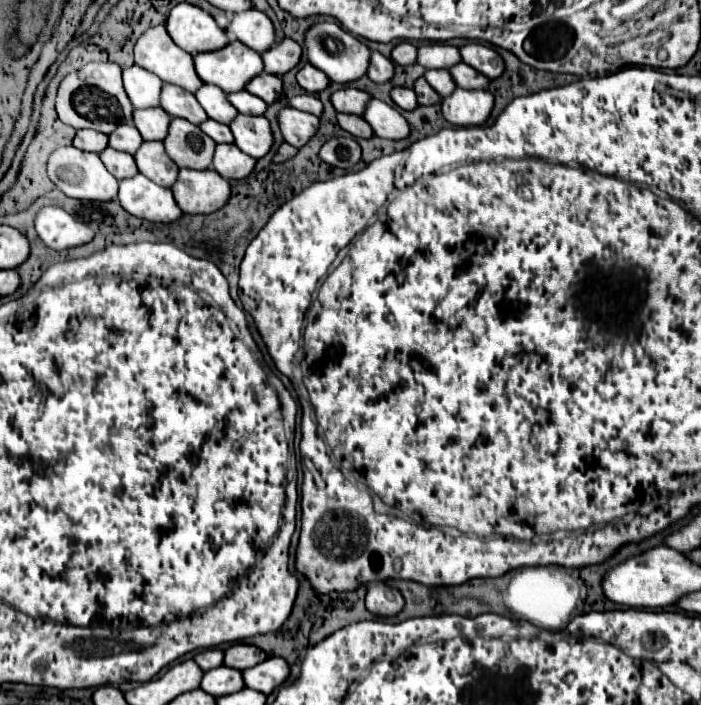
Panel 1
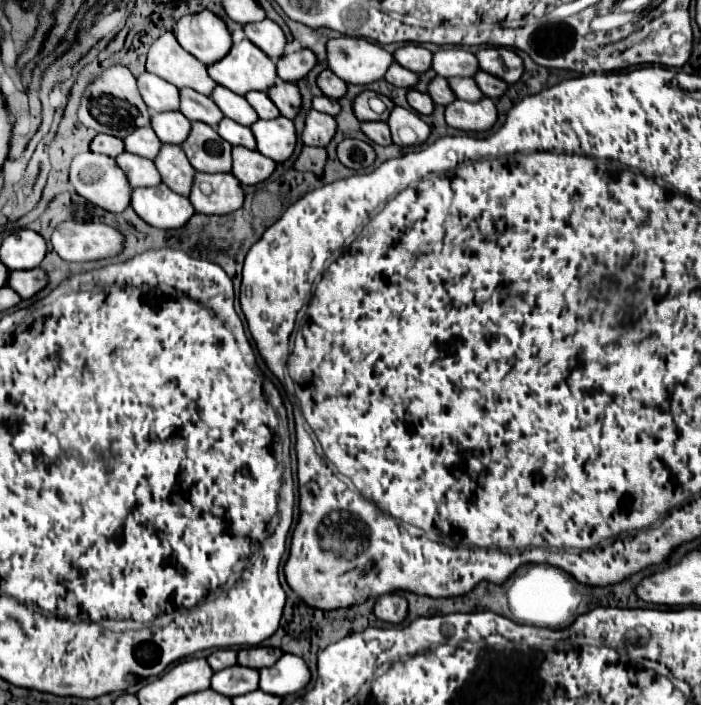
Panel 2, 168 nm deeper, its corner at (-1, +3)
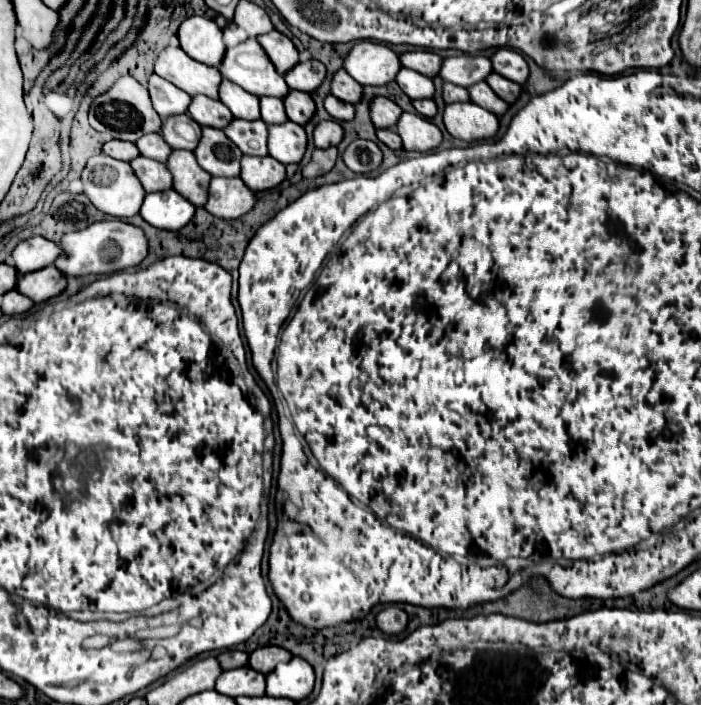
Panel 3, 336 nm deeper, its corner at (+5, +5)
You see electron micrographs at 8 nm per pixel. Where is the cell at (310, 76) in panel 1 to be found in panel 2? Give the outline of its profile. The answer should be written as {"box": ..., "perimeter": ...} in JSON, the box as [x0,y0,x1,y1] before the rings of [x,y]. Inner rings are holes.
{"box":[317,70,347,100],"perimeter":[[[323,70],[319,74],[317,84],[323,90],[323,94],[329,96],[329,98],[333,98],[333,100],[339,100],[339,98],[343,98],[347,94],[347,82],[339,80],[331,70]]]}

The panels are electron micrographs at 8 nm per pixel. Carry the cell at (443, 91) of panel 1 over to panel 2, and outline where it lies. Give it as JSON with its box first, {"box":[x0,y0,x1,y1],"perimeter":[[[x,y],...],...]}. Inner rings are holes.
{"box":[449,78,485,102],"perimeter":[[[449,78],[449,84],[459,100],[477,102],[479,98],[485,98],[485,94],[481,94],[481,90],[473,78]]]}

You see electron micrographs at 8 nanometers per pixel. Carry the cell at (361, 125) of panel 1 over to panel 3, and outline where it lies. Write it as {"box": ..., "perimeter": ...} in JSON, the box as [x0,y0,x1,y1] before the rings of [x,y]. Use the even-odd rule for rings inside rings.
{"box":[375,128,401,148],"perimeter":[[[377,128],[375,130],[375,134],[377,134],[377,138],[385,144],[385,146],[389,146],[389,148],[401,148],[401,138],[397,136],[397,132],[395,130],[391,130],[391,128]]]}

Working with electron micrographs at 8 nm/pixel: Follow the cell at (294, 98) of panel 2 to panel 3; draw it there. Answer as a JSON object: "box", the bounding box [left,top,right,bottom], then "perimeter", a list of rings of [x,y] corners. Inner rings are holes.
{"box":[283,90,315,126],"perimeter":[[[289,90],[287,96],[283,96],[283,104],[285,104],[285,112],[287,112],[289,120],[293,120],[301,126],[315,112],[315,102],[311,100],[311,96],[307,92],[301,92],[301,90]]]}

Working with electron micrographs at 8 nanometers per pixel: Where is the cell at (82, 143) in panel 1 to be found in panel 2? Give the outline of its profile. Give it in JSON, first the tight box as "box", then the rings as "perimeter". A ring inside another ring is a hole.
{"box":[91,134,123,156],"perimeter":[[[97,134],[95,140],[91,142],[91,150],[97,154],[105,154],[105,156],[119,156],[123,150],[123,140],[115,138],[115,136],[107,136],[107,134]]]}

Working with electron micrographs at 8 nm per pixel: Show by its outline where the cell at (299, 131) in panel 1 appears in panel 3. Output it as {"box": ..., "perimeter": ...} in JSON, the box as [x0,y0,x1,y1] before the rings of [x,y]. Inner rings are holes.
{"box":[313,120,343,148],"perimeter":[[[321,120],[313,130],[313,142],[317,148],[329,148],[337,146],[343,138],[341,124],[335,120]]]}

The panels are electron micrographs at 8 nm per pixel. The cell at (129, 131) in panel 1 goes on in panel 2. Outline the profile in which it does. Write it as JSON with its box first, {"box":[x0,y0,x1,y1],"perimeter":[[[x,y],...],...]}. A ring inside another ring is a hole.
{"box":[123,126,161,160],"perimeter":[[[149,126],[135,130],[123,142],[125,142],[125,150],[127,152],[143,156],[143,158],[151,158],[151,160],[159,154],[159,146],[161,146],[157,134]]]}

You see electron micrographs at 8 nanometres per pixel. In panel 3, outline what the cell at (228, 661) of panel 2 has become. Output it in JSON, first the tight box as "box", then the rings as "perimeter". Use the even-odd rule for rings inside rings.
{"box":[217,650,249,670],"perimeter":[[[225,650],[217,656],[219,664],[223,670],[229,670],[229,668],[241,668],[247,664],[247,658],[249,654],[247,652],[241,652],[241,650]]]}

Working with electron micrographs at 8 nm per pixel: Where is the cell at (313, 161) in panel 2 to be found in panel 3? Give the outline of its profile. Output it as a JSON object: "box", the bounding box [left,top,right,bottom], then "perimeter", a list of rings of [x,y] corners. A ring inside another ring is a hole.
{"box":[303,148,337,178],"perimeter":[[[325,148],[325,150],[313,150],[311,154],[311,162],[307,166],[303,166],[303,176],[305,178],[315,178],[321,174],[327,174],[337,160],[337,148]]]}

